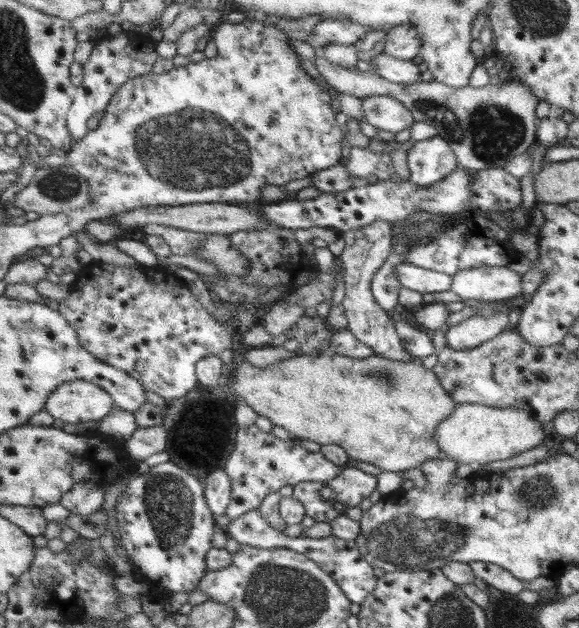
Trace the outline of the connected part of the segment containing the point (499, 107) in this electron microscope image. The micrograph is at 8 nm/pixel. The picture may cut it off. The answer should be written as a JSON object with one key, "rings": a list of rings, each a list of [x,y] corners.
{"rings":[[[317,56],[313,64],[326,82],[342,94],[359,99],[386,95],[401,102],[411,112],[415,121],[430,125],[436,130],[437,136],[449,144],[462,168],[503,169],[514,156],[532,150],[537,144],[536,130],[539,118],[535,113],[541,101],[530,92],[527,85],[514,78],[498,85],[489,83],[482,87],[467,85],[455,88],[437,79],[428,82],[420,80],[405,86],[387,80],[373,70],[343,68],[323,56]]]}

